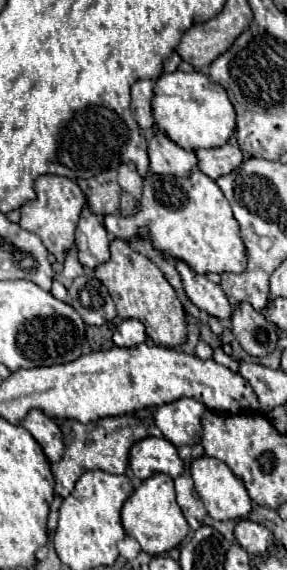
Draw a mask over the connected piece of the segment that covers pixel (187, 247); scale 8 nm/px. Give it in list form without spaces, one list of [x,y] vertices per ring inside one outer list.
[[[199,168],[187,178],[177,176],[149,176],[143,180],[143,198],[135,216],[105,216],[103,226],[119,240],[131,240],[135,234],[153,240],[153,246],[173,258],[185,260],[197,274],[207,272],[237,272],[247,268],[247,248],[239,234],[239,222],[235,222],[231,206],[215,180],[203,174]]]

